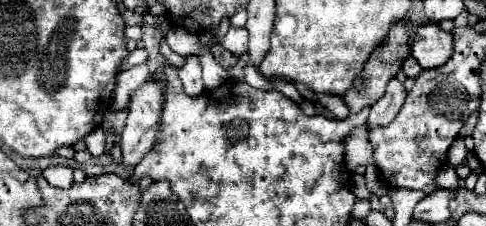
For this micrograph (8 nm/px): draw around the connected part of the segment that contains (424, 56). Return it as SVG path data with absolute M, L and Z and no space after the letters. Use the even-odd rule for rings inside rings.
M436 23L416 27L412 37L412 57L422 69L440 67L454 53L452 33L442 31Z

